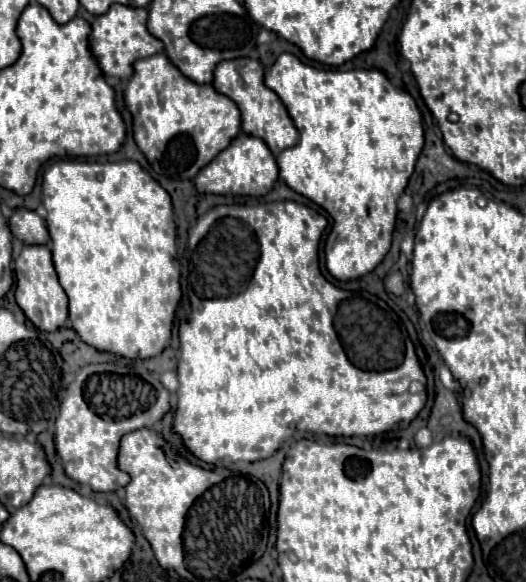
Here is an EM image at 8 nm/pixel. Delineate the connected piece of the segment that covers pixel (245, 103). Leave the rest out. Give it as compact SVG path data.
M232 59L222 61L214 71L214 87L222 95L230 97L242 111L242 131L266 141L270 151L274 155L280 155L284 149L298 143L298 129L294 127L294 121L290 119L284 103L280 97L266 87L264 83L264 67L254 59Z

